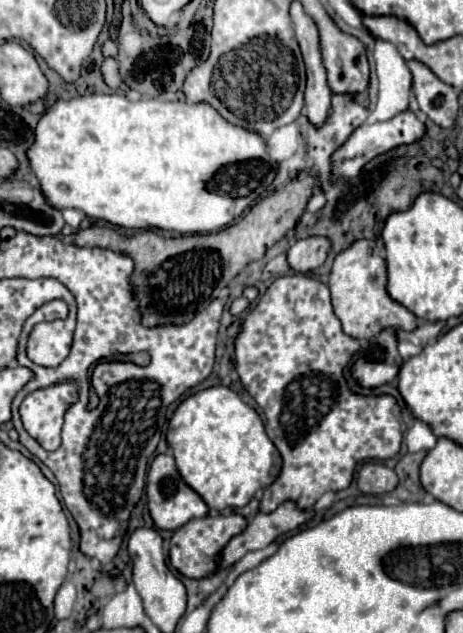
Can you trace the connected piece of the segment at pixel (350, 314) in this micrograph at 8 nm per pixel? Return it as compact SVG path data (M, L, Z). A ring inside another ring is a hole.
M357 240L335 256L329 274L329 290L335 316L341 320L345 334L363 340L377 336L385 328L405 332L413 332L417 328L417 318L407 308L389 298L385 284L387 284L385 260L379 254L375 240Z

